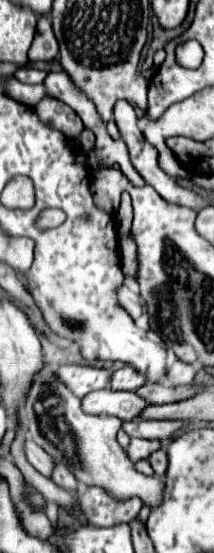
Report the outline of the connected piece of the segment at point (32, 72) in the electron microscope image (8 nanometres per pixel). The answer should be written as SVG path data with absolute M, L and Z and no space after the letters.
M18 69L18 73L16 73L18 81L30 83L30 85L42 83L44 77L46 77L46 71L38 71L38 69Z

